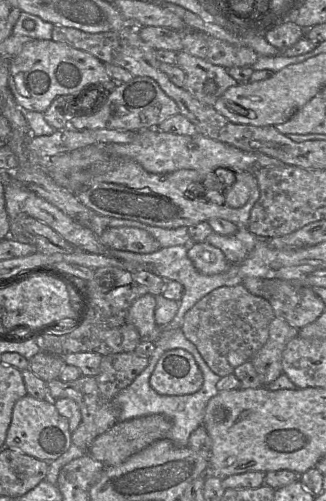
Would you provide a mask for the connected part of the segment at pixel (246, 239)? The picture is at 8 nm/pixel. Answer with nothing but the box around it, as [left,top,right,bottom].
[205,227,258,264]

